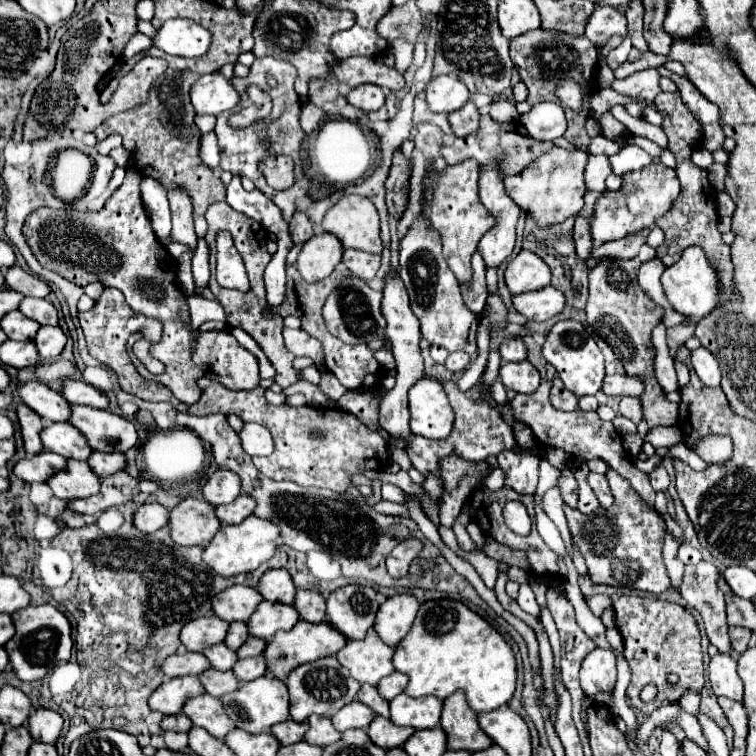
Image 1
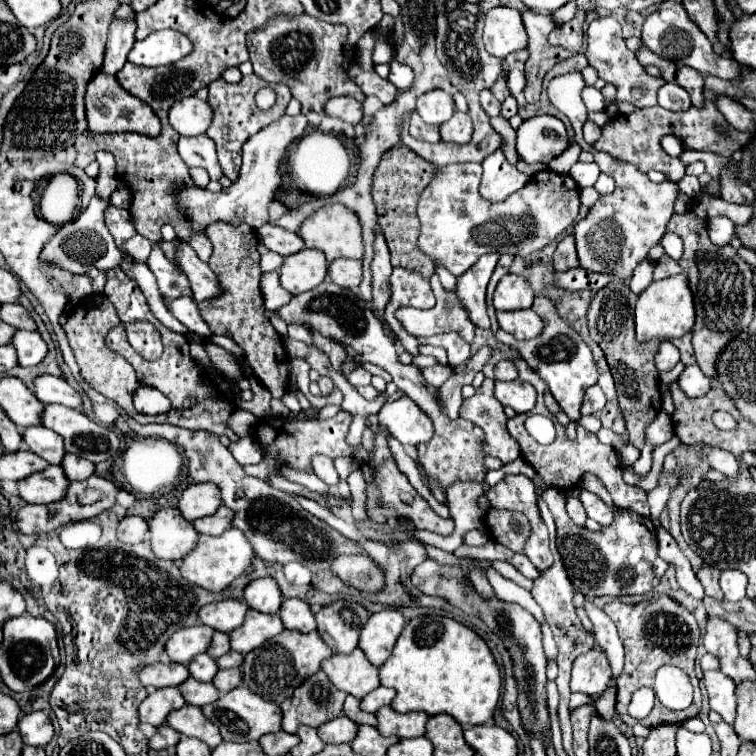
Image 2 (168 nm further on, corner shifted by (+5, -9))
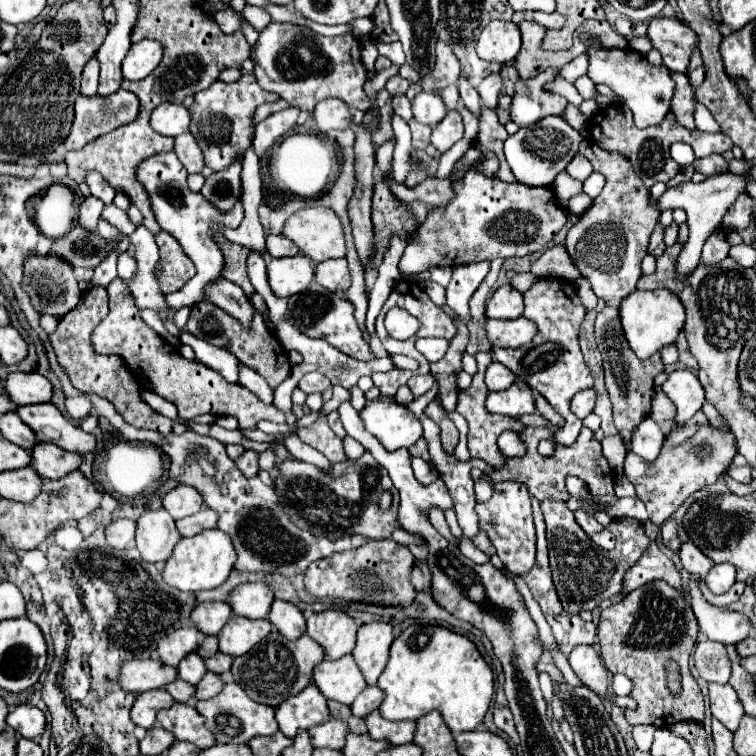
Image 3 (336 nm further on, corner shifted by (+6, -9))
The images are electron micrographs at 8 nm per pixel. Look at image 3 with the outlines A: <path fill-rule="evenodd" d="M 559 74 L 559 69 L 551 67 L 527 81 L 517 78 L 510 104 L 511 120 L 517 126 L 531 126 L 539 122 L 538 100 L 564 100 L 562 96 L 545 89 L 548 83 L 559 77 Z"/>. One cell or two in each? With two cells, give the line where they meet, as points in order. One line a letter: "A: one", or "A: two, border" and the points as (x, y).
A: one

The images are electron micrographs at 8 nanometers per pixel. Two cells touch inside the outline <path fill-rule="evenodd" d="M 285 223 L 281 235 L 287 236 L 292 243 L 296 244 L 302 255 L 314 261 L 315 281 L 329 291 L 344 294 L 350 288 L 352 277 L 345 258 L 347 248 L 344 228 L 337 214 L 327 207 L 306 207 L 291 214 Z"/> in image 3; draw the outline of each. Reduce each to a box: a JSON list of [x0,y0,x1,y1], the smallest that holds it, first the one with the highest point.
[[281,206,347,265],[315,258,352,294]]

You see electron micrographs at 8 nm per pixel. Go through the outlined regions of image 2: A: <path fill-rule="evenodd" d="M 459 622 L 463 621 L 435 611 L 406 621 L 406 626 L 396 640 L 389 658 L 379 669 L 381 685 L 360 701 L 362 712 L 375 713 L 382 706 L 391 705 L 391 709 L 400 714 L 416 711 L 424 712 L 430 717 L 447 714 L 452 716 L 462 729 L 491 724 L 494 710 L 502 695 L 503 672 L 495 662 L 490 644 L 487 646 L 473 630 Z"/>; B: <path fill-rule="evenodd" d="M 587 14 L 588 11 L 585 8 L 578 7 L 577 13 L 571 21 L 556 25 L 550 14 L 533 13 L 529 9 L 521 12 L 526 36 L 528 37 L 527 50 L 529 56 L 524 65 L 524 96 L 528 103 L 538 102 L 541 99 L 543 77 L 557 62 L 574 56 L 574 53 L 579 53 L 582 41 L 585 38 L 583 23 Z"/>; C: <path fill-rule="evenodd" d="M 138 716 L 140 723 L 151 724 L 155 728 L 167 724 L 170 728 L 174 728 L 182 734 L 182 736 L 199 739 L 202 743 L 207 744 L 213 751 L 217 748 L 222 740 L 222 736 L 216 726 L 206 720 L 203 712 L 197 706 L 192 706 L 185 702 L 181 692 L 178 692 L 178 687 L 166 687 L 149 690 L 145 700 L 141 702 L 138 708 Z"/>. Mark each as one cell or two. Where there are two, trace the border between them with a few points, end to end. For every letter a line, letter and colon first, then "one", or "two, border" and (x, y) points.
A: two, border (381, 685), (393, 689), (395, 695), (390, 701), (391, 704)
B: two, border (556, 25), (548, 34), (547, 41), (552, 45), (563, 47), (573, 53)
C: two, border (185, 702), (166, 716), (166, 722)

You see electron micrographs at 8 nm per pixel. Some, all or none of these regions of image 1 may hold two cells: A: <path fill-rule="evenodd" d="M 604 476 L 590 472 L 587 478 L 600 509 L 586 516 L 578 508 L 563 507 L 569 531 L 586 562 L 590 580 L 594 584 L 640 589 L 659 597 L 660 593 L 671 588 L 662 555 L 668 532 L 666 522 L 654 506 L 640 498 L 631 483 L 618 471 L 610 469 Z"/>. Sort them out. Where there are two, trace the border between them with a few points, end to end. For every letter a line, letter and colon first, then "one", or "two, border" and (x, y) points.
A: two, border (606, 477), (606, 481), (614, 496), (614, 503), (612, 506), (600, 509)

